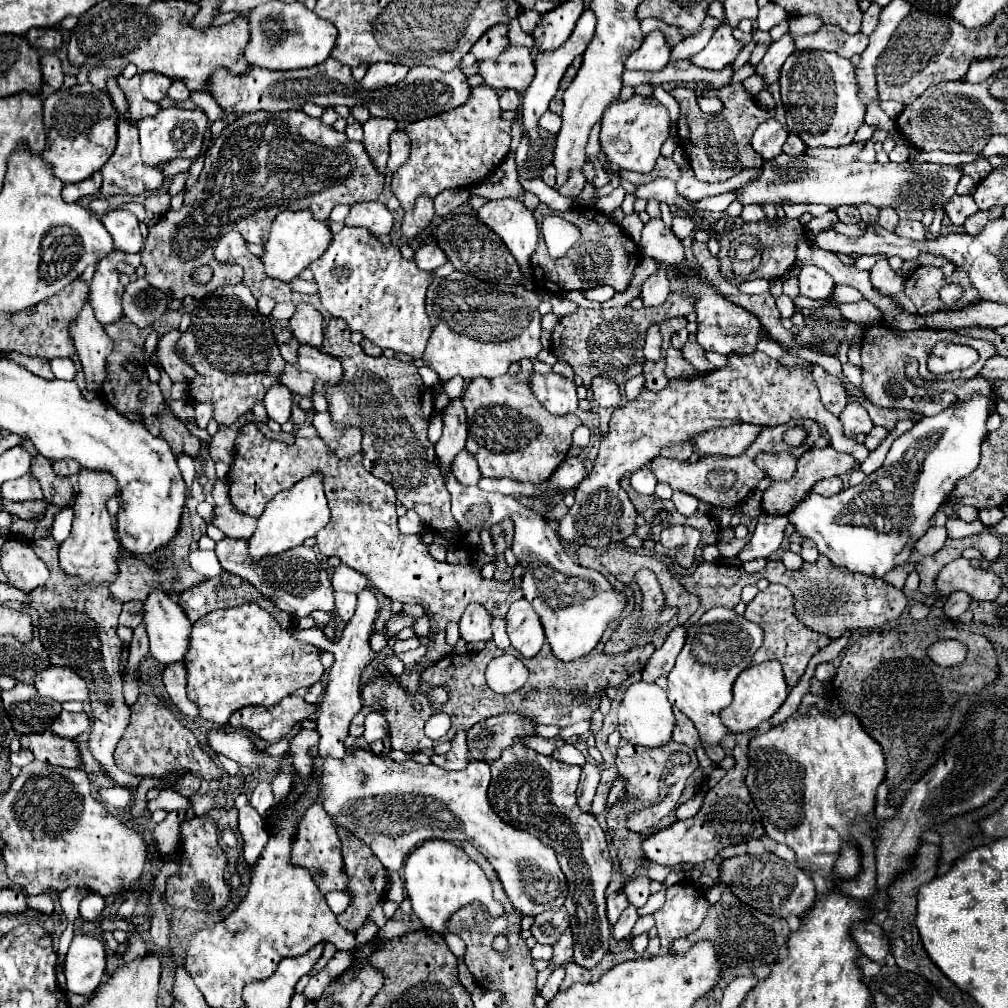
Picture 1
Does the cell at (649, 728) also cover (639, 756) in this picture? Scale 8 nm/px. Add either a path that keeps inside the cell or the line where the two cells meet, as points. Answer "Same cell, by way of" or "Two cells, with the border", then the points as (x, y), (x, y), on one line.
Two cells, with the border (627, 742), (633, 743), (634, 745), (641, 745), (644, 747), (654, 748), (661, 747), (662, 745), (665, 745), (666, 743), (669, 743), (672, 740)

